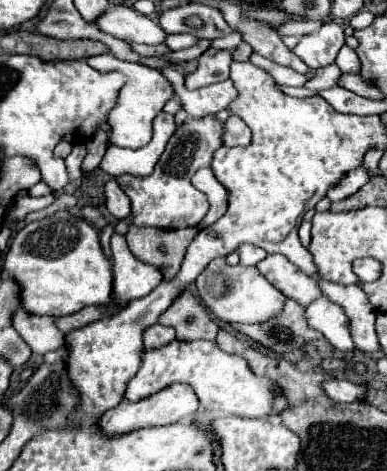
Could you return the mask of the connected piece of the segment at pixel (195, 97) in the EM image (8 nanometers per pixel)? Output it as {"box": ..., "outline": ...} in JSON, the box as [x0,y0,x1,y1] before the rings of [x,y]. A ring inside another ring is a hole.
{"box":[159,67,238,119],"outline":[[[163,67],[159,70],[172,83],[175,95],[178,95],[182,103],[182,109],[194,119],[200,119],[204,115],[216,115],[218,111],[228,109],[228,105],[238,95],[231,79],[190,90],[184,86],[184,76],[176,68]]]}

